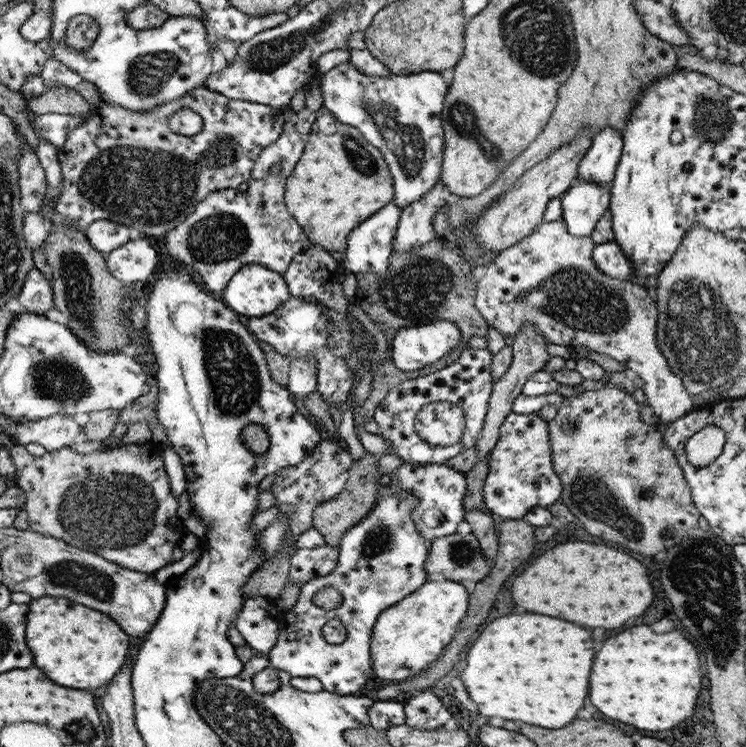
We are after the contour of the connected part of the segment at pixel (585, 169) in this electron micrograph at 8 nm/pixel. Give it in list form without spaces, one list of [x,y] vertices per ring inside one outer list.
[[[604,127],[594,134],[592,146],[586,152],[578,168],[577,182],[609,184],[620,161],[623,140],[620,129]]]

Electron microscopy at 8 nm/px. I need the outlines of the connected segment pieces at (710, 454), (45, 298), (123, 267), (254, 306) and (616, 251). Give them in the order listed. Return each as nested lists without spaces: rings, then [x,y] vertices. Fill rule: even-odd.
[[[706,425],[686,442],[688,462],[697,467],[712,464],[726,445],[725,432],[720,427]]]
[[[38,267],[26,275],[25,286],[22,287],[18,302],[34,315],[45,315],[53,305],[53,289],[50,278],[46,277]]]
[[[147,236],[130,240],[127,244],[106,254],[110,272],[118,280],[145,282],[156,272],[158,252],[152,248]]]
[[[250,263],[230,279],[229,286],[225,288],[220,298],[229,305],[229,308],[234,309],[234,312],[242,313],[247,318],[262,317],[278,310],[289,300],[289,285],[283,273],[274,272],[273,269],[258,263]]]
[[[616,241],[595,245],[592,259],[596,267],[608,277],[626,280],[634,272],[632,261],[626,257],[626,253]]]

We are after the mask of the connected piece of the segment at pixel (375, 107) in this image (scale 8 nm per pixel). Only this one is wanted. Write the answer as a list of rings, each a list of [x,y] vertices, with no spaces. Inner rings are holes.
[[[348,60],[320,75],[320,79],[323,107],[338,120],[358,129],[370,144],[380,148],[384,154],[390,174],[394,176],[394,204],[403,209],[429,192],[436,182],[440,182],[445,142],[441,112],[448,94],[448,84],[442,74],[422,71],[413,75],[397,75],[391,72],[388,76],[380,77],[361,72]]]

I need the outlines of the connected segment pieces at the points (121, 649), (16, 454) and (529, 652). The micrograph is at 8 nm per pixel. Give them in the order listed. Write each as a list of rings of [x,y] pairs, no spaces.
[[[64,597],[33,598],[30,603],[34,604],[34,612],[30,612],[30,648],[38,656],[38,668],[50,680],[58,680],[66,688],[88,690],[100,688],[114,678],[132,642],[111,616]]]
[[[155,442],[125,444],[113,450],[83,453],[69,447],[34,457],[24,445],[8,448],[16,468],[16,486],[26,494],[23,506],[28,513],[30,530],[54,536],[88,552],[114,561],[122,568],[154,575],[170,564],[172,552],[184,534],[176,510],[178,498],[172,493],[164,464],[165,447]]]
[[[510,614],[496,618],[484,628],[466,656],[466,670],[460,678],[484,716],[502,716],[506,720],[520,720],[542,728],[564,728],[578,716],[584,698],[588,698],[594,656],[596,650],[586,628],[542,614]]]

